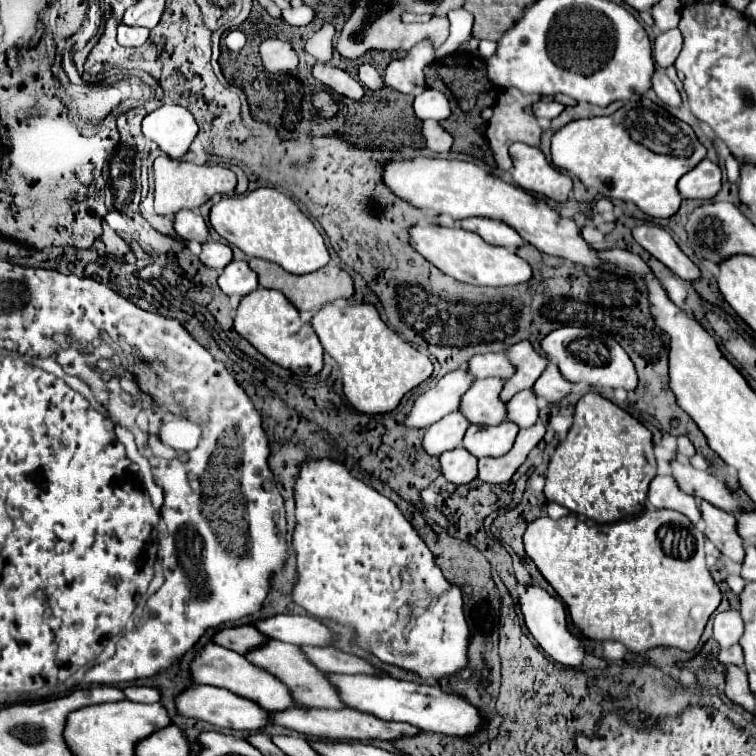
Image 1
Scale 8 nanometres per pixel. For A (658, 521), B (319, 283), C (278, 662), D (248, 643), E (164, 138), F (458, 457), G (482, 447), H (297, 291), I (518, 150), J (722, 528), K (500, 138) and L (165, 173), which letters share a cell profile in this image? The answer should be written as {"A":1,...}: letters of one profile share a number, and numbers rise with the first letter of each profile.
{"A":1,"B":2,"C":3,"D":4,"E":5,"F":6,"G":7,"H":2,"I":8,"J":9,"K":10,"L":11}

